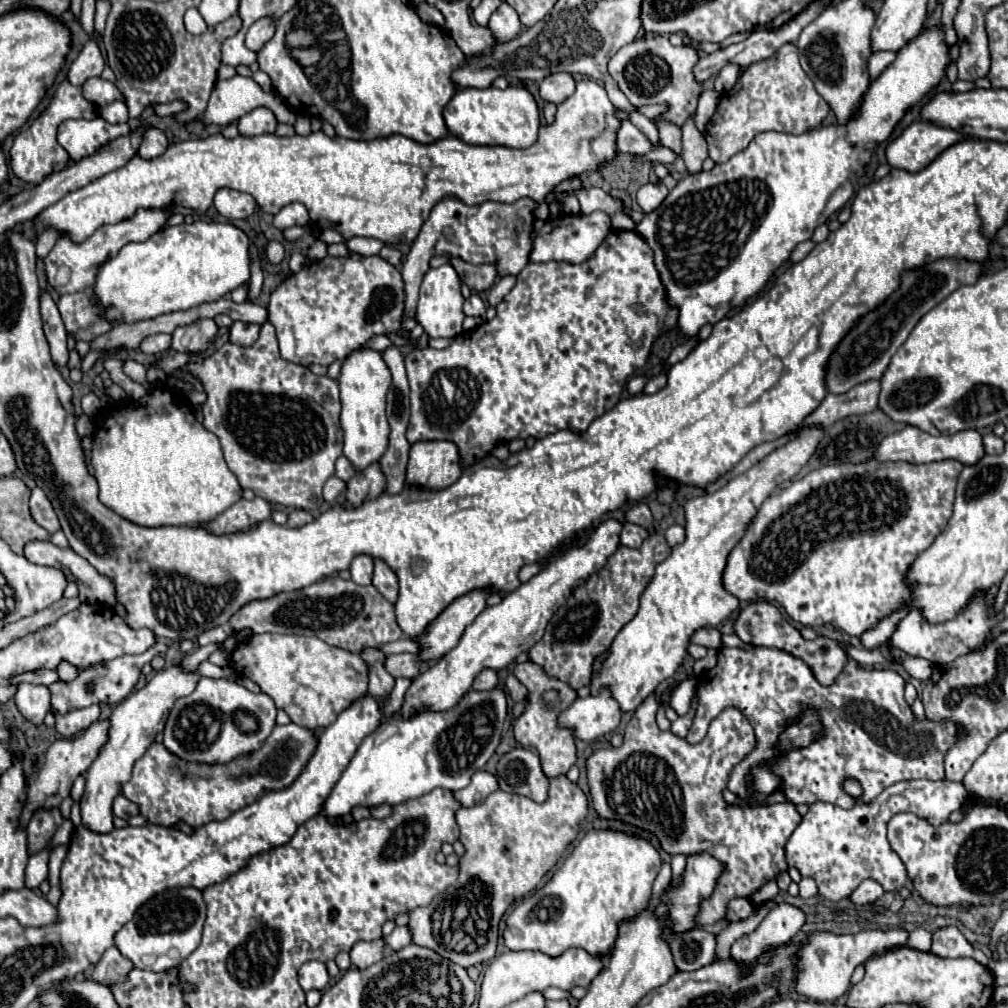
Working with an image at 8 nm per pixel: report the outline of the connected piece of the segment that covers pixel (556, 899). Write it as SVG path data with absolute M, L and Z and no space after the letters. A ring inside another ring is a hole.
M591 829L551 881L509 915L503 933L505 945L511 951L531 949L551 957L569 947L581 947L597 957L607 955L613 949L617 925L645 909L659 869L659 851L645 837L615 829Z

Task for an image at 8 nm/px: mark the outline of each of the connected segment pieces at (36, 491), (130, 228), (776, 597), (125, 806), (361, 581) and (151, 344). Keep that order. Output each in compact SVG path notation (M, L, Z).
M33 487L29 507L31 507L33 519L35 519L43 529L47 529L49 533L55 533L55 531L61 529L59 519L57 519L57 513L53 511L53 505L49 503L49 497L45 495L45 491L41 491L41 487Z
M139 209L131 219L121 221L117 225L103 225L99 227L87 241L83 243L73 243L67 237L59 237L55 247L51 249L51 253L45 257L45 273L47 273L47 281L53 285L55 273L61 265L69 267L71 271L71 281L67 283L67 293L75 293L75 291L85 291L91 289L95 279L97 279L97 271L101 269L101 265L109 259L115 257L121 247L125 247L127 243L143 243L147 241L153 233L157 233L167 221L167 209Z
M869 459L863 463L841 463L841 465L829 465L821 467L817 471L807 473L805 477L793 481L783 491L773 493L759 509L753 523L747 527L747 533L743 539L733 547L727 567L725 567L725 589L731 591L741 601L769 601L779 603L785 613L807 627L821 627L821 625L833 625L835 629L841 629L847 635L861 635L865 629L873 627L881 617L889 615L895 607L901 605L901 601L909 601L909 589L905 585L905 571L915 561L915 557L925 551L933 539L945 529L951 513L953 513L953 501L955 501L955 485L957 477L961 473L963 465L959 461L935 461L927 465L913 465L913 463L877 463L877 459Z
M117 795L117 799L113 801L113 815L121 817L121 819L127 819L135 813L137 813L137 807L129 799L125 799L123 795Z
M357 555L351 561L349 571L351 571L351 579L357 585L369 585L371 577L373 577L373 559L369 555Z
M157 333L157 335L145 337L145 339L141 341L139 349L141 349L143 353L149 353L149 355L159 355L159 353L167 351L169 345L171 345L171 335L167 335L167 333Z

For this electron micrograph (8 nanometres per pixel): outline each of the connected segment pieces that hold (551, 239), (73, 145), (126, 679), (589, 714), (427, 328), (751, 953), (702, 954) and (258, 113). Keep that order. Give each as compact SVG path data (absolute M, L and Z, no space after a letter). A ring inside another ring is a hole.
M595 211L591 215L549 217L533 241L533 249L529 253L529 263L541 263L541 261L581 263L589 255L593 255L593 251L597 249L597 245L605 239L605 235L609 231L611 231L611 219L603 211Z
M101 117L95 119L67 119L57 129L57 141L69 153L71 161L81 161L89 155L95 155L101 147L111 143L117 137L129 135L131 129L127 123L111 125Z
M156 642L153 647L149 647L149 651L145 651L143 655L123 655L117 657L109 663L97 663L93 667L83 667L79 669L77 677L73 681L57 681L53 685L49 685L51 691L51 713L53 715L65 715L69 711L81 709L81 707L89 707L93 703L107 703L107 705L117 705L121 703L135 687L139 675L141 675L141 667L151 661L155 655L166 653L168 646L163 642Z
M601 689L597 695L577 699L569 709L559 713L559 725L575 731L575 737L587 743L613 733L621 723L623 711L613 699L609 689Z
M445 263L437 269L429 269L423 277L421 291L419 291L419 301L417 301L417 311L415 311L417 323L423 327L425 335L429 339L437 337L457 337L463 331L463 295L461 295L461 285L459 285L459 275L457 271Z
M781 903L769 911L769 915L759 923L753 933L743 935L733 943L731 957L737 961L753 963L769 947L777 947L791 941L803 927L803 923L805 915L801 909Z
M665 929L665 939L671 945L679 971L695 971L715 959L717 937L709 931L691 929L687 933L669 933Z
M257 107L257 109L253 109L251 113L247 113L239 119L239 133L245 135L245 137L273 133L275 127L277 127L277 119L265 107Z

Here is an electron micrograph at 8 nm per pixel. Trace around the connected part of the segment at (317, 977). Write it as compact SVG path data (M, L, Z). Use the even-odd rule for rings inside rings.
M307 961L301 965L299 969L299 985L303 987L303 991L311 991L311 989L325 989L329 983L329 975L325 969L325 963L321 961Z

